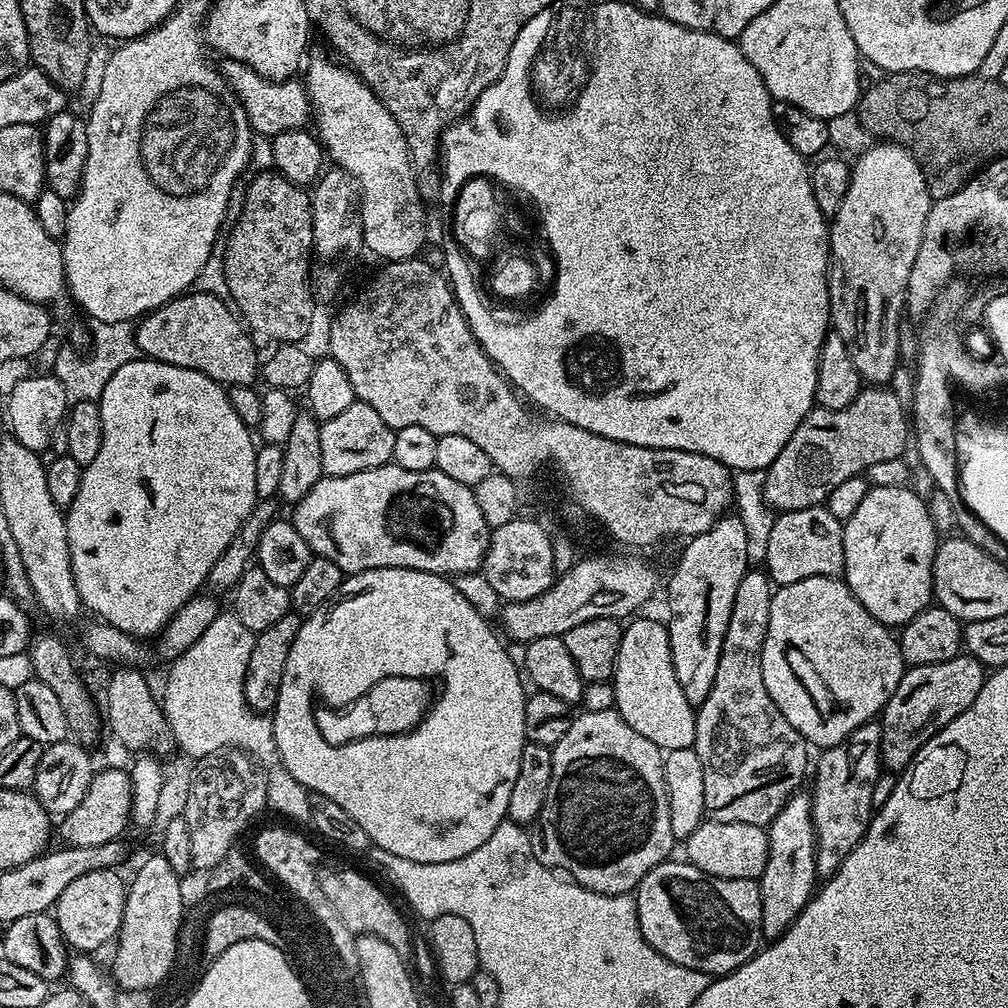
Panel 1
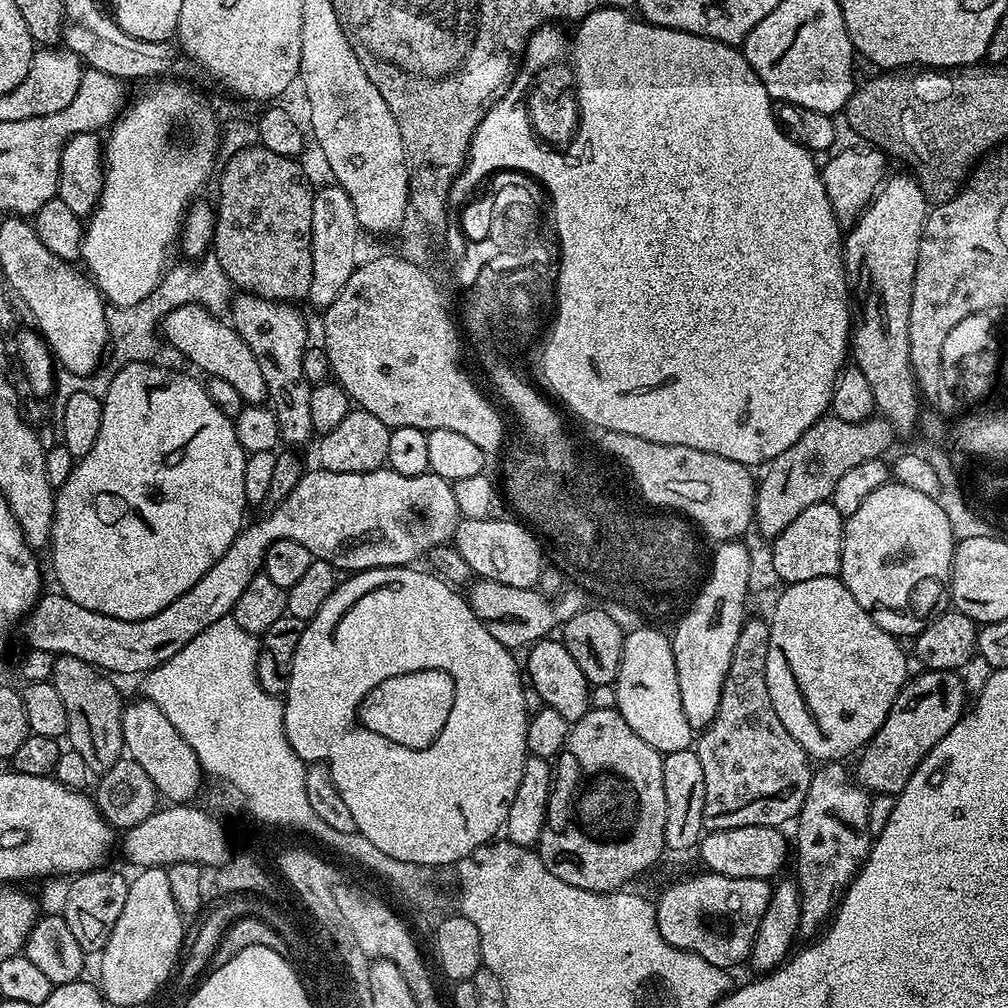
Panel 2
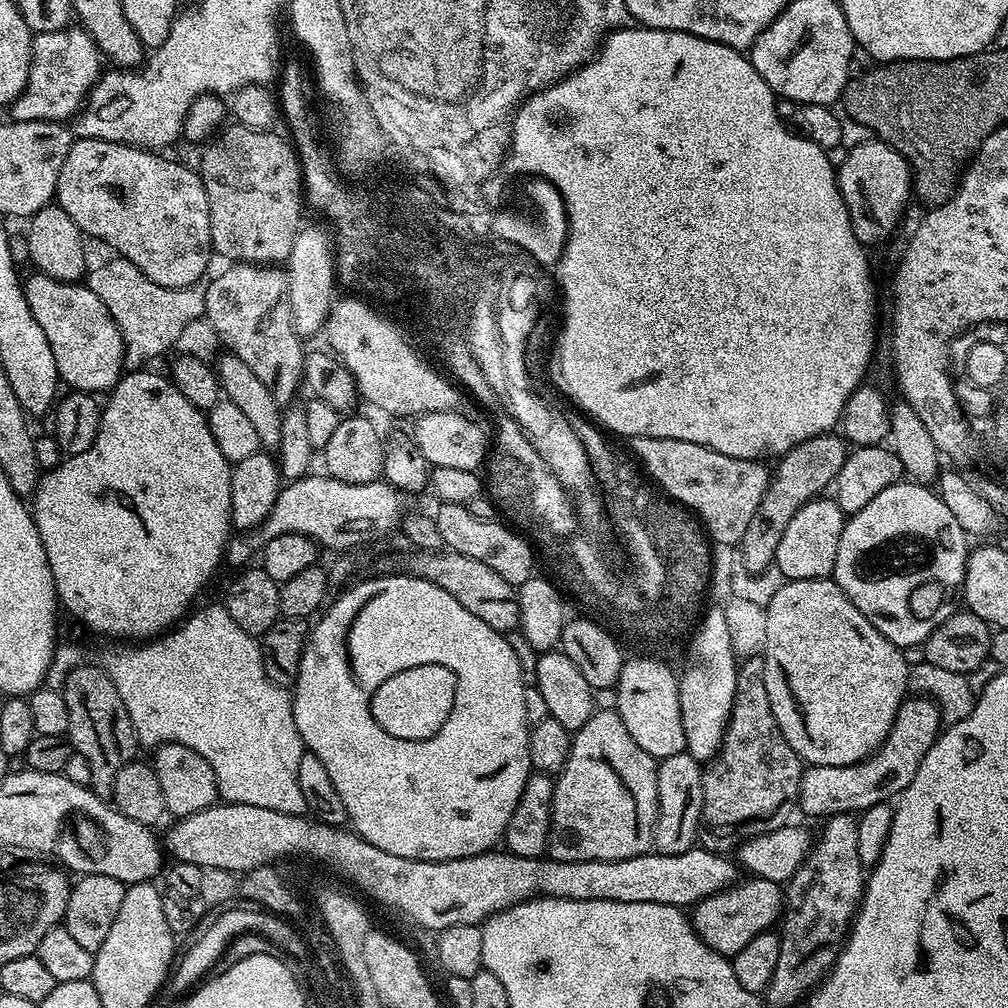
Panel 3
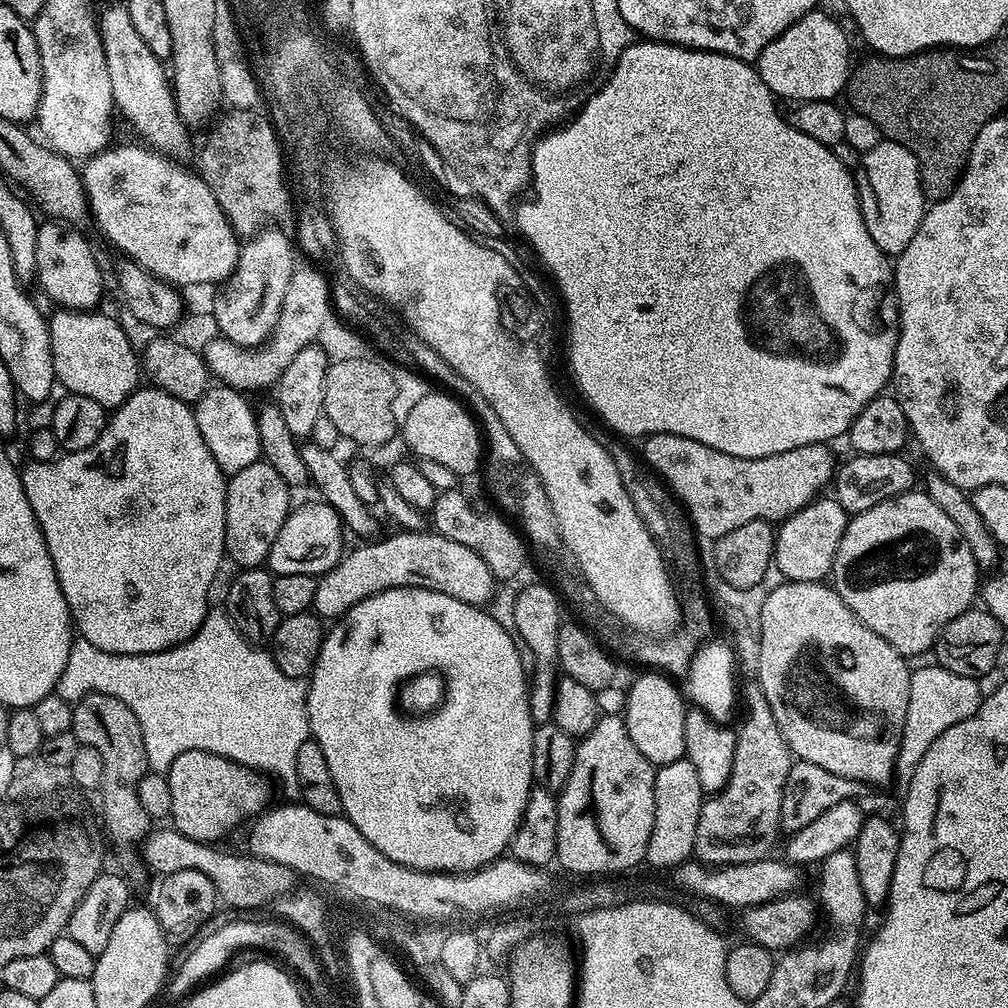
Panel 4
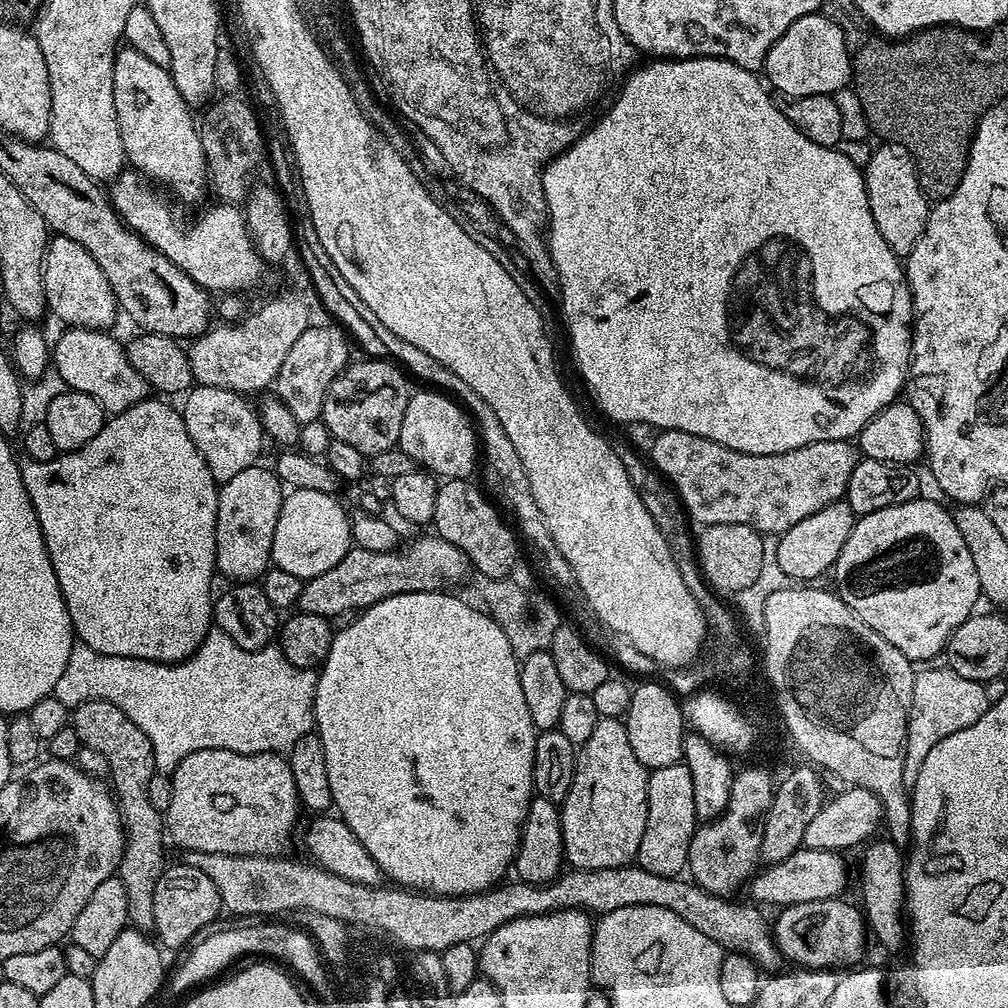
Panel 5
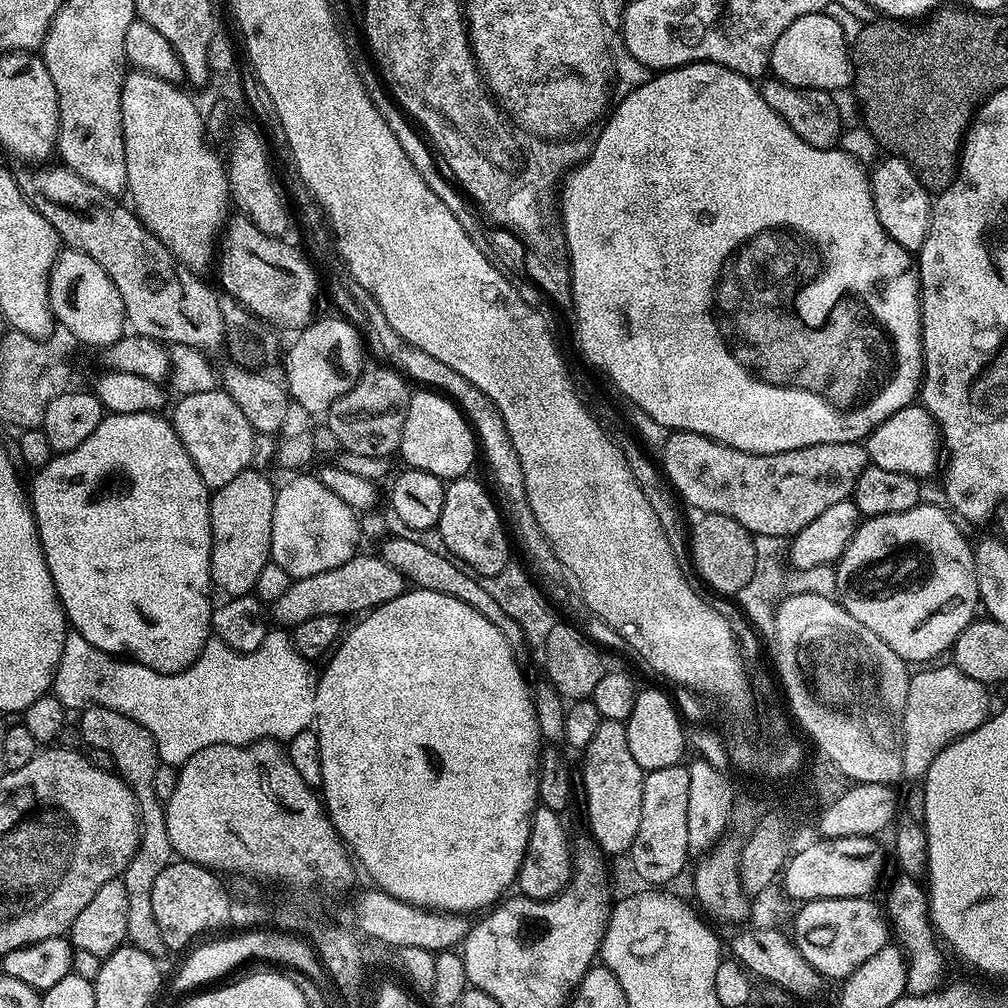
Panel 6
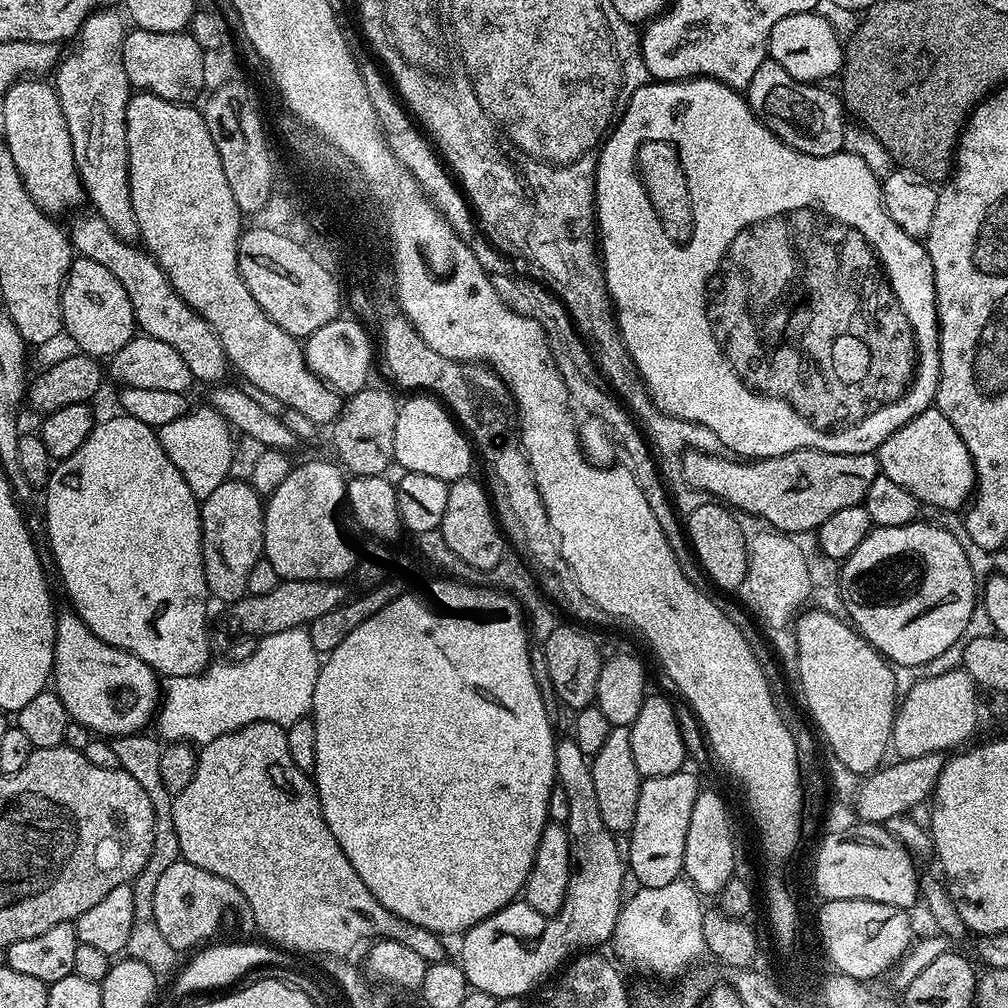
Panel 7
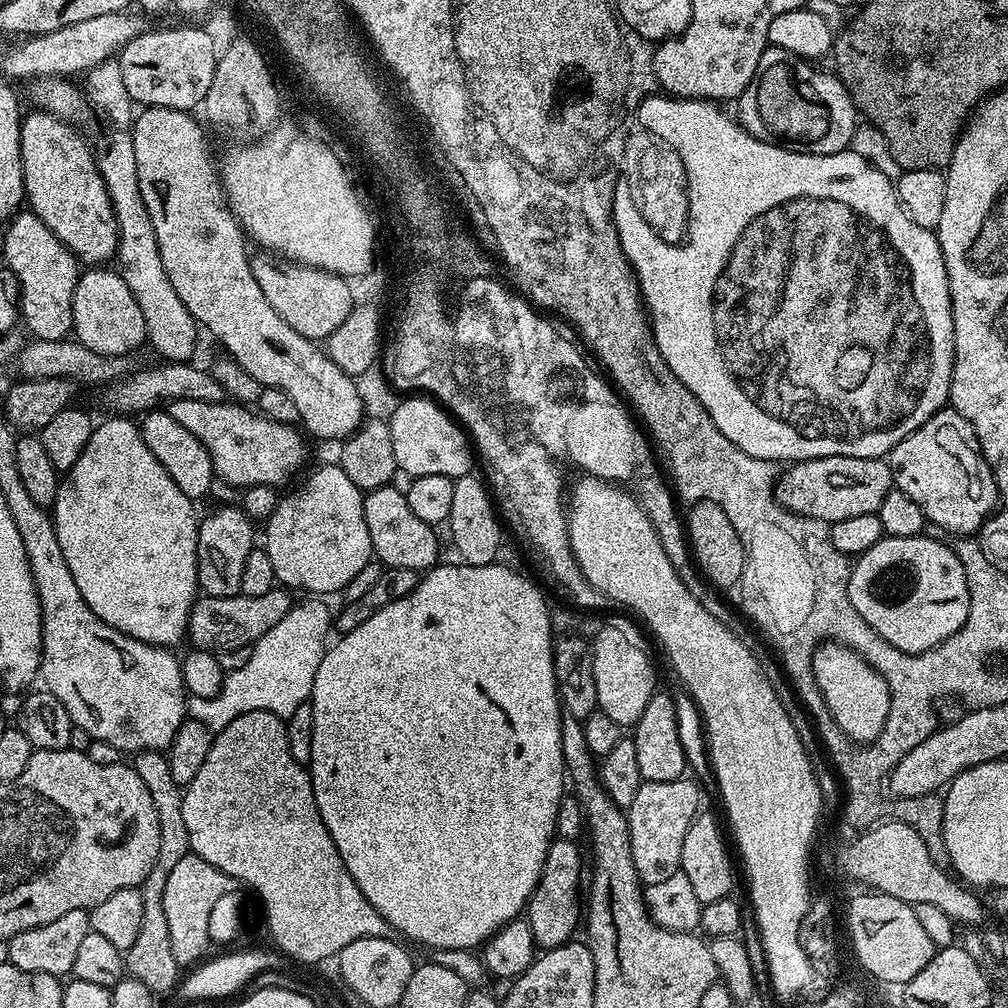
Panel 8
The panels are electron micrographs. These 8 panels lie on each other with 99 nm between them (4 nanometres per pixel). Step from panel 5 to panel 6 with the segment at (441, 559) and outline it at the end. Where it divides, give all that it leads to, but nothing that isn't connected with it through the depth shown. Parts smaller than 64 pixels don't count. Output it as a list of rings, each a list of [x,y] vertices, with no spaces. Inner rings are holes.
[[[355,554],[348,561],[333,569],[325,570],[312,577],[293,579],[292,585],[270,605],[271,619],[277,620],[280,626],[295,626],[306,622],[306,618],[319,616],[339,616],[347,618],[355,612],[367,614],[380,604],[398,598],[406,590],[404,576],[392,569],[380,554],[362,556]]]

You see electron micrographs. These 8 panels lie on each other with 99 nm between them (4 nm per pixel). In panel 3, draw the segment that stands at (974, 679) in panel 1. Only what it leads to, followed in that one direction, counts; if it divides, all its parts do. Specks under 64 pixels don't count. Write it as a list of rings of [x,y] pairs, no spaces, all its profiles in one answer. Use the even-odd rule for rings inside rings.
[[[909,695],[900,703],[890,734],[872,755],[850,766],[814,764],[805,767],[800,783],[799,811],[804,811],[808,816],[827,818],[841,814],[859,814],[870,806],[895,801],[906,790],[906,786],[914,782],[914,774],[918,774],[922,758],[930,754],[930,746],[934,746],[941,731],[942,719],[936,701],[928,695]]]

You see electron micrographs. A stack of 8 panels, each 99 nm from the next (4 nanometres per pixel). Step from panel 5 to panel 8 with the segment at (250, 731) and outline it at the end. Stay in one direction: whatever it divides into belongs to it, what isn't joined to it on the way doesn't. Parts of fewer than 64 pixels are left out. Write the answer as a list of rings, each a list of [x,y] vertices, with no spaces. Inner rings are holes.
[[[304,599],[308,600],[302,601],[301,604],[300,601],[293,603],[285,617],[269,632],[262,634],[260,640],[251,645],[250,662],[246,662],[246,666],[225,675],[224,685],[217,696],[209,700],[193,696],[187,701],[186,712],[191,719],[204,723],[215,734],[226,726],[230,726],[230,722],[234,722],[234,718],[238,718],[250,710],[266,710],[275,716],[287,718],[290,714],[294,714],[294,710],[298,710],[298,706],[309,703],[314,686],[314,674],[318,674],[318,666],[326,651],[324,639],[328,636],[328,628],[330,632],[333,627],[334,616],[331,611],[328,613],[323,599]]]

